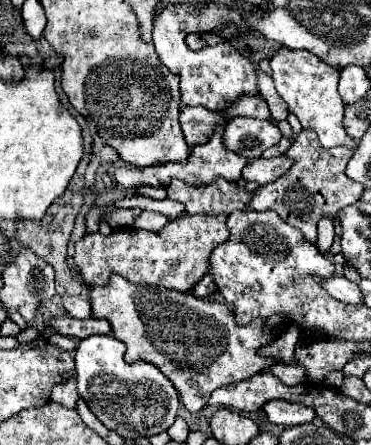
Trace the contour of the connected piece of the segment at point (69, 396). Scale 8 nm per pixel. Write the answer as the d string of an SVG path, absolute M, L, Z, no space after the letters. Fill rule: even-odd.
M74 378L70 382L66 382L66 384L54 386L54 390L52 390L52 400L66 406L66 408L74 408L78 398L80 398L80 394L76 390L76 380Z

